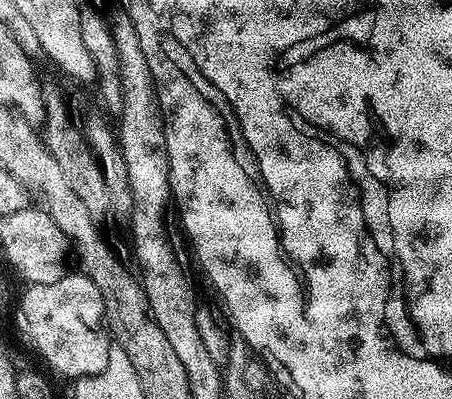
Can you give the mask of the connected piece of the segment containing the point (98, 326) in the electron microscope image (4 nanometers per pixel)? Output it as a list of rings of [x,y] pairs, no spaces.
[[[66,273],[54,284],[35,284],[24,288],[17,303],[17,331],[25,343],[30,343],[45,358],[45,363],[53,371],[66,375],[70,381],[87,379],[91,375],[103,373],[111,350],[111,335],[105,322],[104,303],[100,290],[92,281],[80,273]]]

